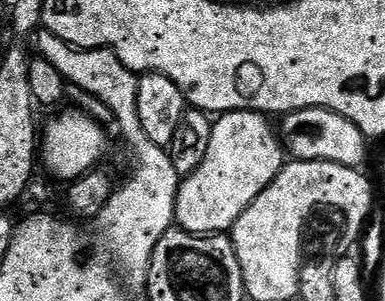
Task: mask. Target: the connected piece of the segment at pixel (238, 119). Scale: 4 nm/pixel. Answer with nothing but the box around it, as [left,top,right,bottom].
[175,110,287,234]

